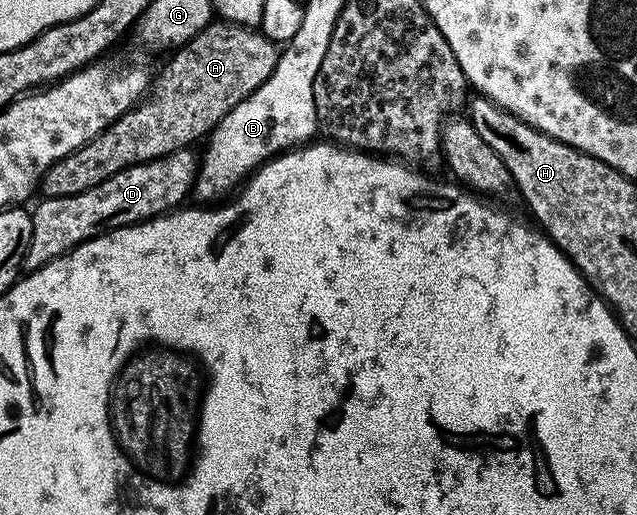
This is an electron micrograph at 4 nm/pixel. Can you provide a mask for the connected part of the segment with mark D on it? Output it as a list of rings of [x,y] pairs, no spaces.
[[[180,148],[169,156],[160,156],[158,160],[149,160],[146,164],[136,164],[130,168],[119,170],[119,174],[111,174],[99,186],[91,186],[91,190],[83,190],[83,194],[71,194],[67,198],[45,198],[37,209],[32,209],[33,233],[31,242],[25,251],[23,268],[26,273],[34,272],[47,262],[59,258],[64,252],[70,252],[75,246],[87,242],[91,238],[101,236],[112,228],[125,228],[129,224],[139,224],[142,220],[151,220],[154,216],[163,216],[186,203],[185,195],[193,192],[193,181],[197,178],[199,160],[192,156],[189,148]]]

